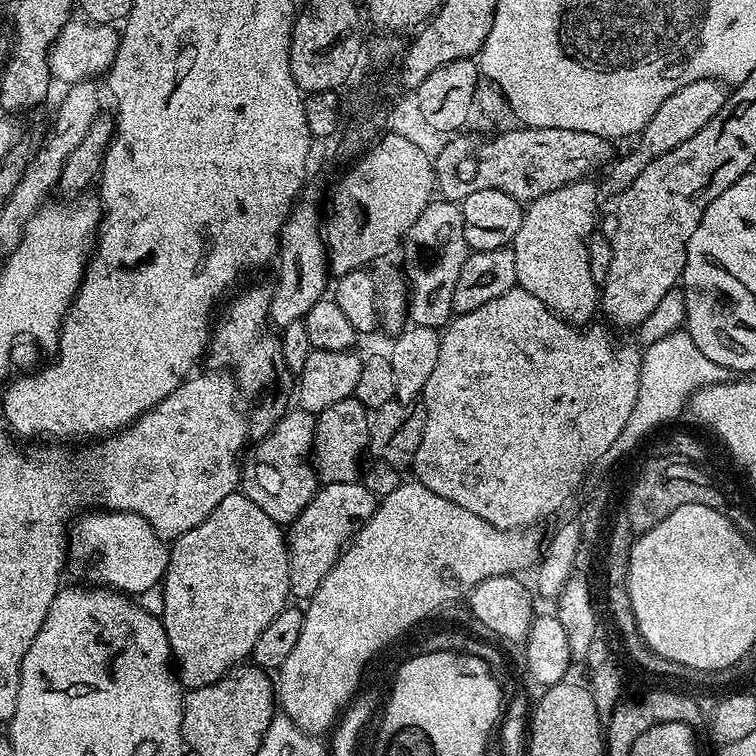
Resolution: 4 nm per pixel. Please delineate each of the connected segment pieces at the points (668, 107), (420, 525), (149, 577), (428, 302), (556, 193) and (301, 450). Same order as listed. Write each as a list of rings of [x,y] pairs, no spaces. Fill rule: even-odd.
[[[698,79],[675,91],[670,98],[666,98],[665,102],[658,106],[657,113],[650,118],[650,122],[637,135],[634,150],[620,160],[615,159],[609,165],[610,179],[606,182],[607,190],[613,191],[613,195],[618,196],[629,189],[631,183],[646,170],[646,166],[650,166],[650,163],[654,162],[655,158],[669,153],[670,150],[674,150],[676,146],[680,146],[682,142],[686,142],[687,139],[702,130],[721,110],[727,97],[727,89],[719,81],[712,79]]]
[[[401,482],[394,494],[386,494],[376,505],[376,512],[365,522],[364,527],[352,537],[340,560],[322,578],[318,590],[303,609],[302,634],[294,650],[282,662],[274,687],[279,707],[304,732],[320,734],[333,727],[341,713],[351,704],[361,687],[360,675],[368,659],[379,648],[384,648],[395,636],[424,620],[435,608],[444,608],[455,600],[463,601],[478,582],[491,576],[524,574],[537,563],[542,552],[542,536],[536,530],[506,532],[503,528],[482,522],[478,514],[454,506],[450,498],[426,490],[418,482]]]
[[[88,510],[84,517],[71,525],[68,533],[68,558],[66,561],[70,572],[88,586],[103,586],[125,594],[148,592],[159,585],[168,569],[169,545],[161,540],[159,534],[142,518],[133,512],[110,512],[107,510]]]
[[[443,198],[433,199],[426,210],[418,214],[418,222],[410,226],[402,245],[403,275],[410,285],[408,320],[413,325],[440,330],[453,319],[454,286],[458,283],[458,274],[462,274],[462,262],[466,262],[469,251],[460,204]]]
[[[588,178],[576,180],[558,190],[552,190],[550,194],[542,194],[542,198],[531,201],[524,208],[522,226],[518,226],[518,234],[510,245],[514,254],[517,285],[534,294],[538,302],[545,304],[550,311],[573,326],[587,325],[595,317],[592,315],[598,312],[598,305],[602,300],[602,292],[594,282],[588,257],[588,238],[597,231],[596,188],[591,184],[592,182]]]
[[[296,406],[285,414],[270,431],[255,441],[256,449],[243,457],[239,487],[258,510],[270,514],[274,522],[287,526],[306,510],[318,487],[318,477],[309,457],[316,441],[316,416]]]

